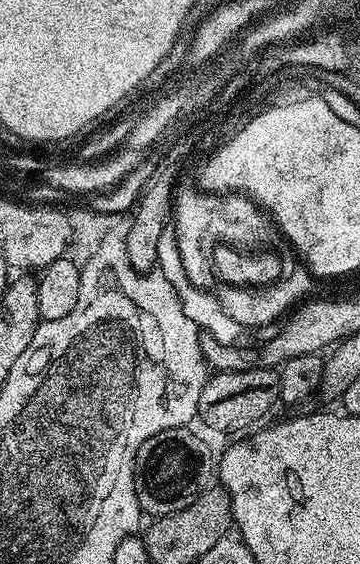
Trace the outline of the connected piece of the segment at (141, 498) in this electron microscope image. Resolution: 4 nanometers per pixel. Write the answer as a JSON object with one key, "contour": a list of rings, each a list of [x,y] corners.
{"contour":[[[189,426],[173,427],[148,437],[134,458],[134,484],[136,497],[147,516],[171,515],[188,505],[203,490],[206,478],[212,475],[212,459],[206,443],[190,431]]]}

